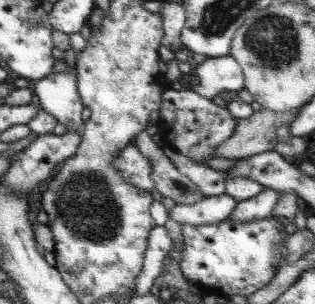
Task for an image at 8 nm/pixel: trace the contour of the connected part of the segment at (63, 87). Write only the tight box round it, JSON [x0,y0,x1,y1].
[30,68,83,133]

